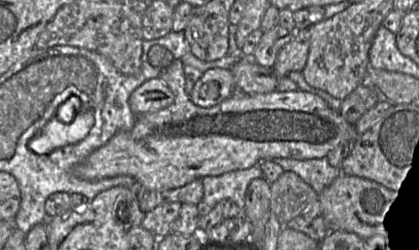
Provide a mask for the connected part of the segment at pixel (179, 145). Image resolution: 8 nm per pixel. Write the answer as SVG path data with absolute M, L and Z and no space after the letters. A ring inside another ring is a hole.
M175 59L160 75L174 94L174 101L166 108L136 115L132 129L114 135L102 147L93 151L72 169L82 180L97 181L120 175L133 177L147 191L164 191L182 187L195 179L220 176L228 172L248 169L265 160L291 158L297 160L326 157L342 142L356 141L358 133L353 124L333 110L320 96L305 92L277 90L269 93L247 94L236 91L222 102L203 108L194 104L185 92L184 63Z

